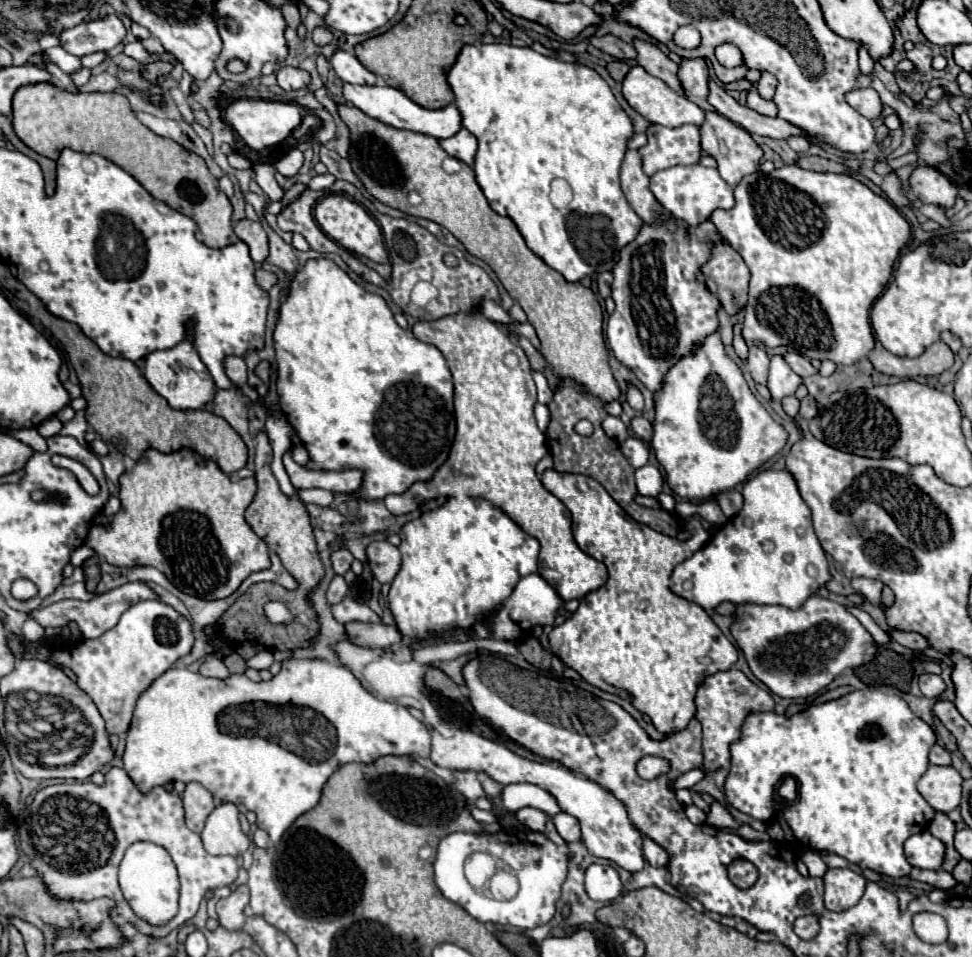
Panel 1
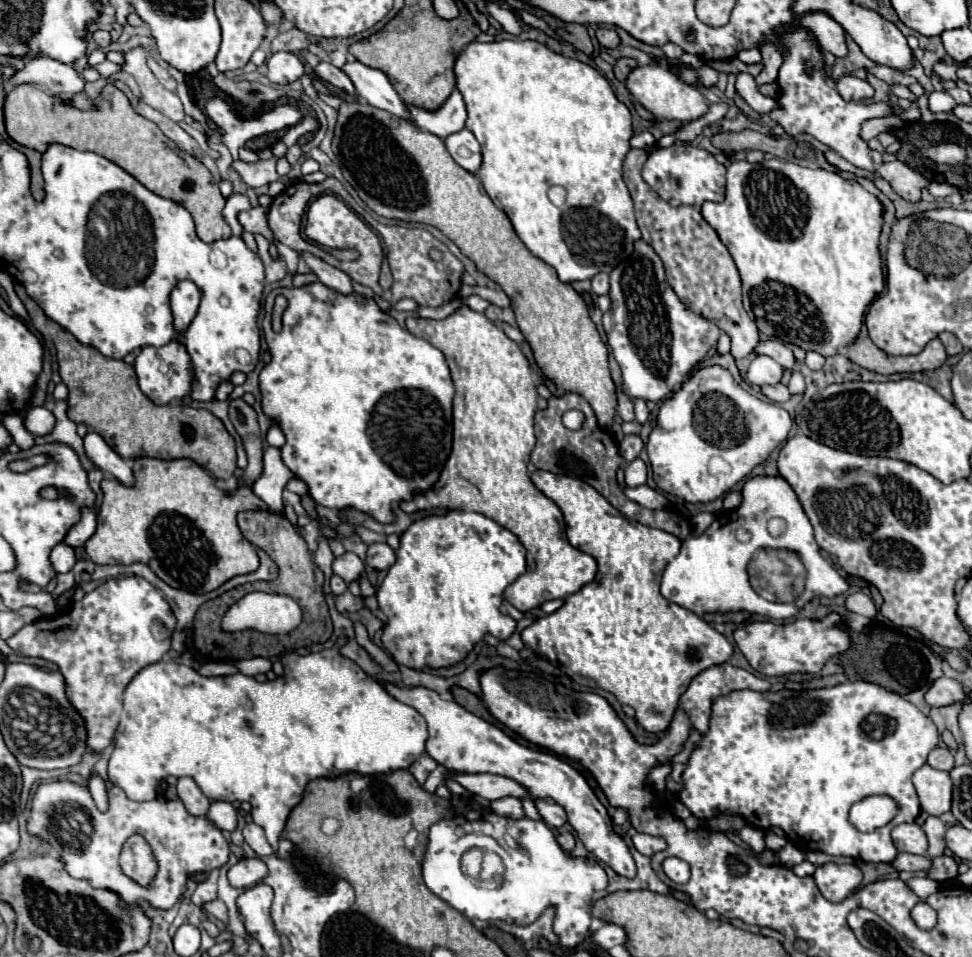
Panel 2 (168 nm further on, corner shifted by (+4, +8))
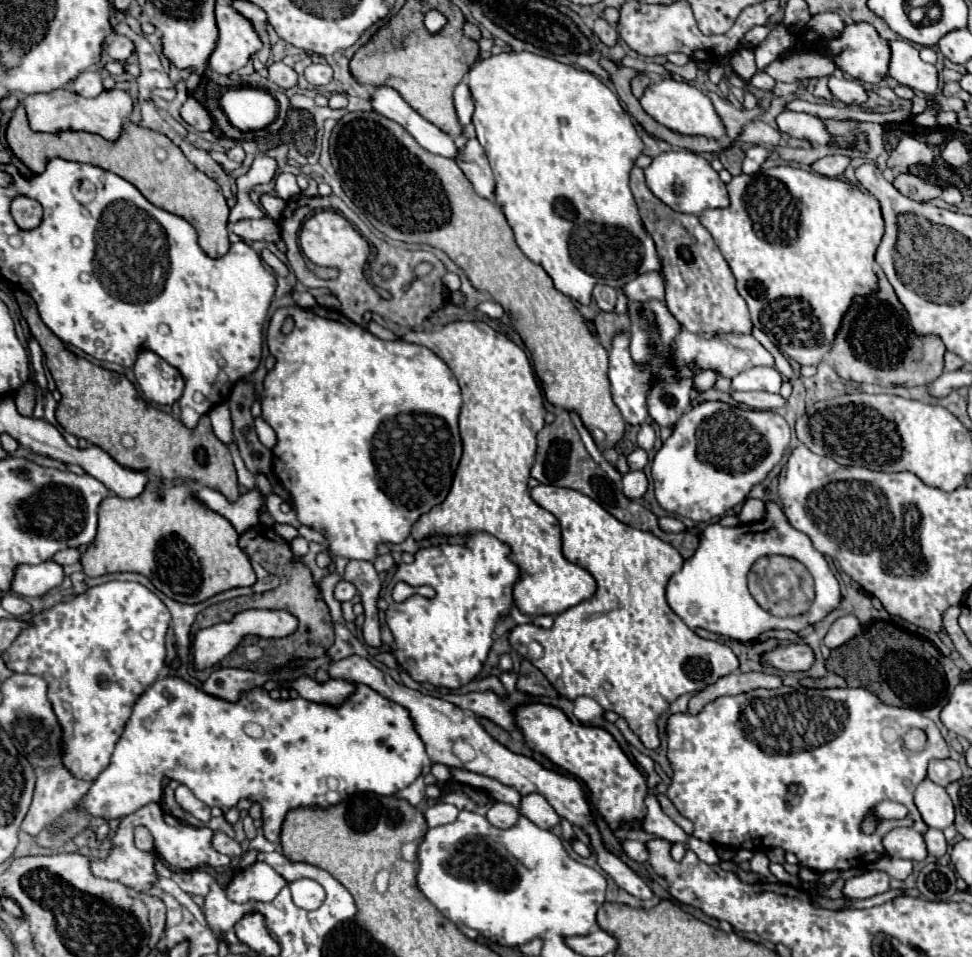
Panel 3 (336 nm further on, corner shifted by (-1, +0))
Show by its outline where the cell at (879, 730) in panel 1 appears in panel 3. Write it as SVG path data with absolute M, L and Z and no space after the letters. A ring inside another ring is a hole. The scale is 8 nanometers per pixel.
M778 687L772 691L758 689L758 691L748 691L742 695L732 695L732 697L718 697L712 703L704 707L702 713L698 715L670 715L668 719L668 759L672 763L674 775L672 775L672 785L668 787L668 799L674 803L674 807L688 817L694 823L694 837L708 841L708 843L718 843L726 845L732 849L754 849L754 851L764 851L772 847L782 847L784 851L790 851L798 857L802 867L808 867L812 871L846 871L852 867L866 867L880 857L886 855L886 849L882 845L882 839L888 831L896 827L912 827L912 823L920 817L918 809L914 805L914 789L920 781L926 777L926 767L930 759L946 759L950 755L948 745L944 737L940 735L936 723L928 717L924 717L920 711L914 709L902 709L902 707L892 707L882 703L874 693L866 689L806 689L806 687ZM910 729L922 729L928 735L928 743L922 751L908 751L904 747L904 735ZM882 799L892 799L910 809L906 819L900 821L884 821L872 835L864 835L860 831L860 821L866 817L866 813L880 803Z

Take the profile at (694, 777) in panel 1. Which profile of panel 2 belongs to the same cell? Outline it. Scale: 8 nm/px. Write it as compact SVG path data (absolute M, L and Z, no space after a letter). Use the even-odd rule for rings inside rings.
M669 765L653 767L651 773L647 775L647 781L649 781L657 791L661 791L661 789L665 789L665 779L667 779L669 773L671 773L671 767L669 767Z

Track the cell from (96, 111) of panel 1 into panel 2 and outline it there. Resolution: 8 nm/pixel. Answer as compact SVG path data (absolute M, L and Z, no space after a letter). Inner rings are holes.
M23 83L13 87L5 99L7 135L15 143L31 147L39 153L45 153L45 149L53 143L61 143L79 151L93 151L113 159L113 163L129 171L129 175L133 175L141 185L149 187L149 191L155 195L181 203L193 215L201 241L213 243L217 239L231 237L231 229L221 215L225 199L219 191L219 185L215 189L213 175L201 161L181 151L153 121L137 115L125 93L117 87L107 85L97 107L99 109L79 111L61 103L57 97L43 93L35 85Z

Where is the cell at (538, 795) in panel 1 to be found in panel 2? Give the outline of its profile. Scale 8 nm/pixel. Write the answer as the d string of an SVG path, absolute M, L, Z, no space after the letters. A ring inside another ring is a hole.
M449 773L451 779L455 779L457 783L461 783L469 793L473 795L481 795L489 801L501 799L501 797L527 797L529 793L515 781L507 779L507 777L499 777L499 775L489 775L489 773Z

